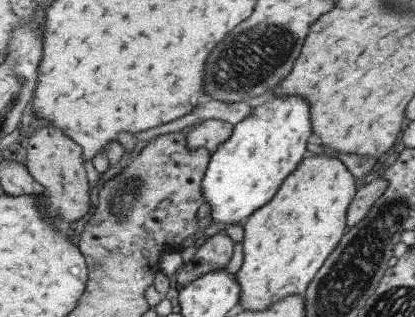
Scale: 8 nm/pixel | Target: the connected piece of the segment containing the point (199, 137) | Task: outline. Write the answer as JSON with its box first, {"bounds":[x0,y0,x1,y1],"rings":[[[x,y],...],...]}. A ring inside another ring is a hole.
{"bounds":[187,120,234,155],"rings":[[[205,120],[187,134],[187,145],[190,150],[206,147],[206,150],[210,151],[210,155],[213,155],[219,145],[231,137],[233,128],[234,125],[225,120]]]}

